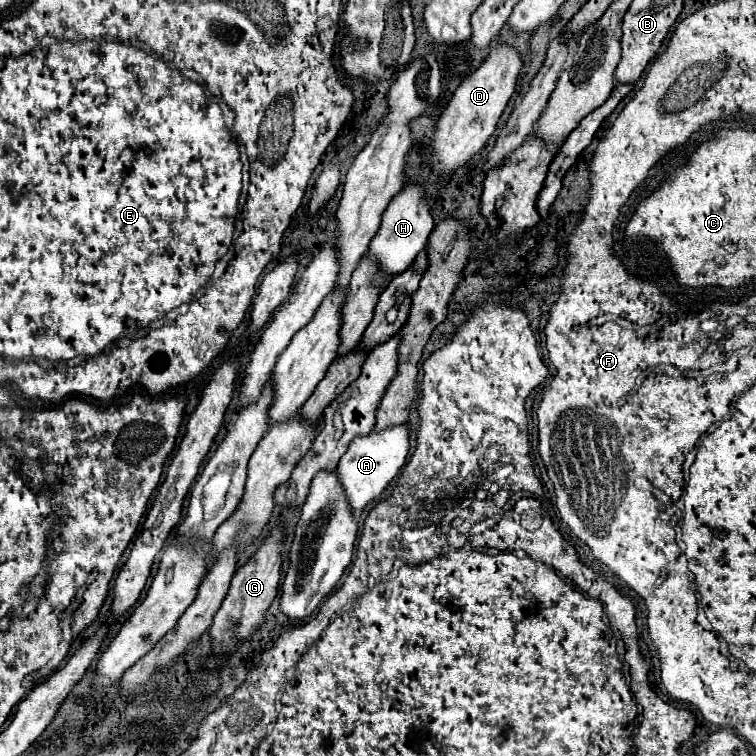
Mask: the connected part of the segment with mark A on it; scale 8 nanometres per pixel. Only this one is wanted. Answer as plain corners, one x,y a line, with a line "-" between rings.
396,424
396,428
386,428
382,432
370,432
366,436
356,436
350,444
350,450
342,456
338,464
340,482
346,490
348,502
352,510
364,508
368,502
376,500
390,480
400,472
400,468
406,464
406,456
410,450
410,428
408,424

